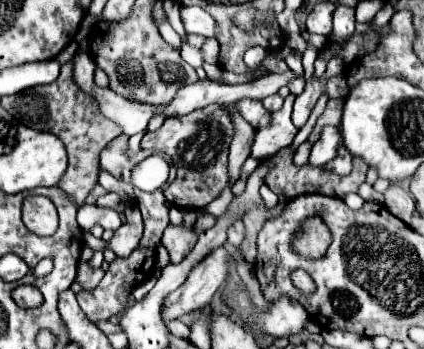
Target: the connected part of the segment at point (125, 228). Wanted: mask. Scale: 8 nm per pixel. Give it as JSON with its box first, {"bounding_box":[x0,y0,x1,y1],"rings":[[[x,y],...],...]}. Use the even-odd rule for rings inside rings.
{"bounding_box":[86,204,144,256],"rings":[[[126,204],[126,210],[124,210],[124,216],[126,216],[126,222],[114,232],[114,238],[110,242],[104,242],[100,238],[94,238],[90,232],[86,232],[86,244],[94,250],[104,250],[104,248],[110,248],[114,250],[116,256],[130,256],[140,238],[142,238],[142,230],[144,230],[144,224],[142,224],[142,216],[140,216],[140,210],[134,206],[134,204]]]}

